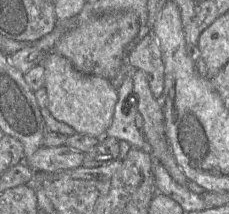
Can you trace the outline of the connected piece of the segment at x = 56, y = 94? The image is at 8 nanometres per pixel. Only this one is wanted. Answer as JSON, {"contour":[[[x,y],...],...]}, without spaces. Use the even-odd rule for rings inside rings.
{"contour":[[[50,52],[43,64],[44,86],[48,95],[47,107],[52,115],[57,120],[70,125],[77,133],[98,138],[105,136],[112,123],[118,100],[117,88],[104,77],[79,72],[67,58],[56,52]]]}

